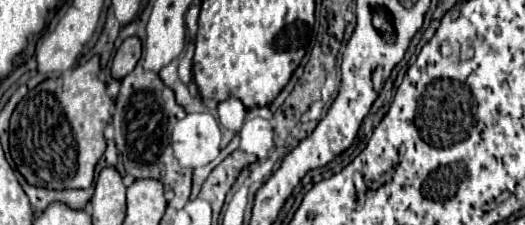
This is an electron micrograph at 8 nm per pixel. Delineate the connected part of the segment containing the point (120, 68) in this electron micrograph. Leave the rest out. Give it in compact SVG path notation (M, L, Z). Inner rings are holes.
M128 37L120 49L116 51L114 59L112 59L112 77L114 79L122 79L124 75L128 75L134 65L138 63L138 59L142 57L142 43L138 37Z

